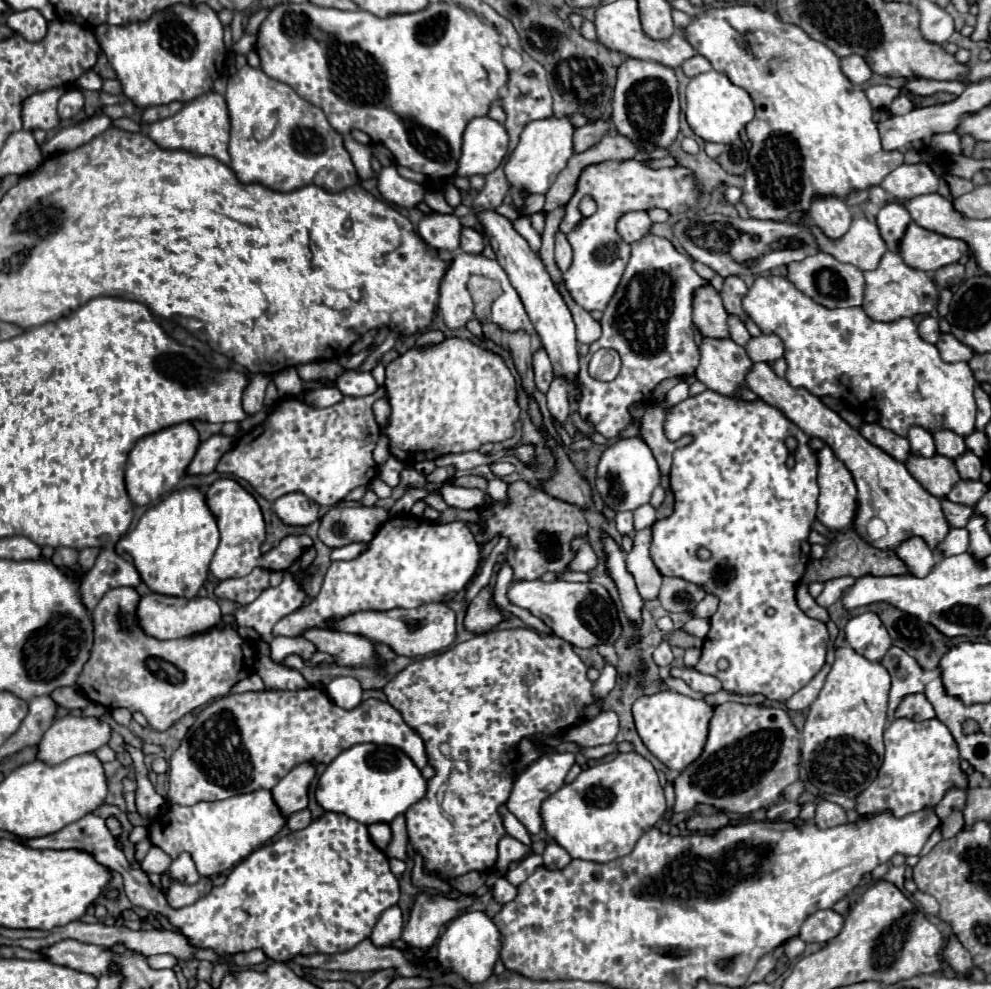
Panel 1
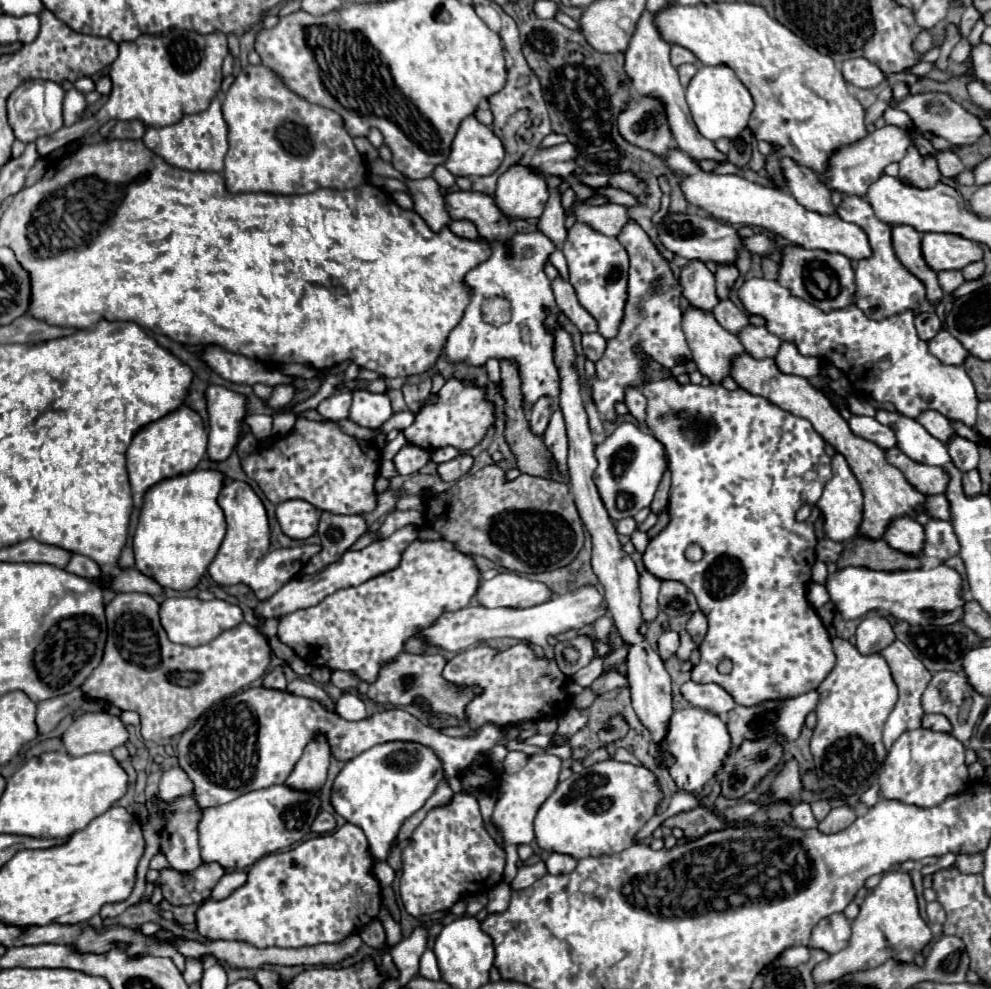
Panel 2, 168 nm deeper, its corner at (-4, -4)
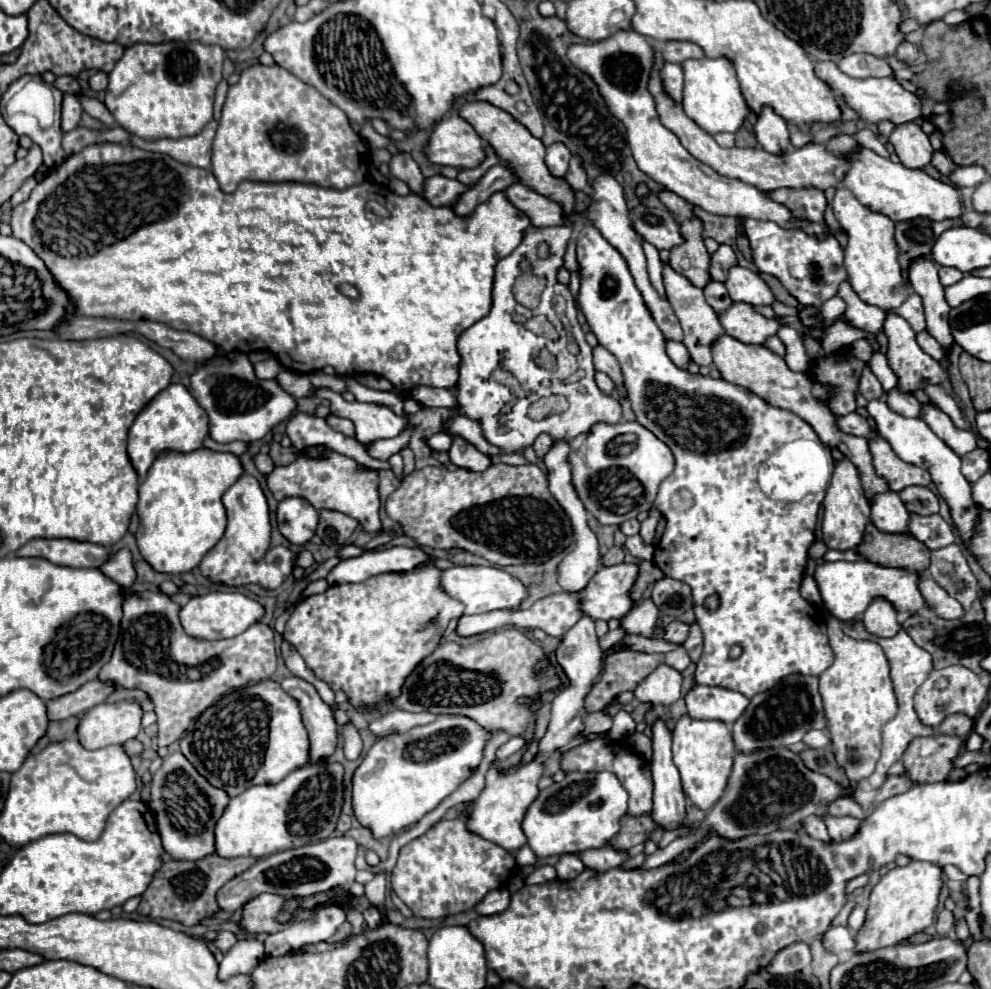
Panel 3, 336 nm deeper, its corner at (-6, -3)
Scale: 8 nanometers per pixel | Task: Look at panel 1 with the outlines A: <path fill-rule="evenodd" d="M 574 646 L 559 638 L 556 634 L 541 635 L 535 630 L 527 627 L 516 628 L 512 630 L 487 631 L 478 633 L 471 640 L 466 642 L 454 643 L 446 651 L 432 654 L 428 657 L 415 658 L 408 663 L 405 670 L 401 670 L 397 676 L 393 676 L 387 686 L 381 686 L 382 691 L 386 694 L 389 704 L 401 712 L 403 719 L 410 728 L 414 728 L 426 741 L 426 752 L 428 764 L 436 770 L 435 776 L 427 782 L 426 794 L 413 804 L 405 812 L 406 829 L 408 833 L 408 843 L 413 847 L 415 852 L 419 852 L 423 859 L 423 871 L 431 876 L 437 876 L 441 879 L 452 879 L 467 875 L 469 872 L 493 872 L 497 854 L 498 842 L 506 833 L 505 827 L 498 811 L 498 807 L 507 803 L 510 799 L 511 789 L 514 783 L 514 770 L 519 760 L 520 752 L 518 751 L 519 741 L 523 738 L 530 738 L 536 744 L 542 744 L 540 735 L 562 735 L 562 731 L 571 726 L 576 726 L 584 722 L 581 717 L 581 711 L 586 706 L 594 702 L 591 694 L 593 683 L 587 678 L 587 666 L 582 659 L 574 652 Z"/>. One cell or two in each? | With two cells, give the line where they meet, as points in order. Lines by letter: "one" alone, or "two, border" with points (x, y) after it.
A: one

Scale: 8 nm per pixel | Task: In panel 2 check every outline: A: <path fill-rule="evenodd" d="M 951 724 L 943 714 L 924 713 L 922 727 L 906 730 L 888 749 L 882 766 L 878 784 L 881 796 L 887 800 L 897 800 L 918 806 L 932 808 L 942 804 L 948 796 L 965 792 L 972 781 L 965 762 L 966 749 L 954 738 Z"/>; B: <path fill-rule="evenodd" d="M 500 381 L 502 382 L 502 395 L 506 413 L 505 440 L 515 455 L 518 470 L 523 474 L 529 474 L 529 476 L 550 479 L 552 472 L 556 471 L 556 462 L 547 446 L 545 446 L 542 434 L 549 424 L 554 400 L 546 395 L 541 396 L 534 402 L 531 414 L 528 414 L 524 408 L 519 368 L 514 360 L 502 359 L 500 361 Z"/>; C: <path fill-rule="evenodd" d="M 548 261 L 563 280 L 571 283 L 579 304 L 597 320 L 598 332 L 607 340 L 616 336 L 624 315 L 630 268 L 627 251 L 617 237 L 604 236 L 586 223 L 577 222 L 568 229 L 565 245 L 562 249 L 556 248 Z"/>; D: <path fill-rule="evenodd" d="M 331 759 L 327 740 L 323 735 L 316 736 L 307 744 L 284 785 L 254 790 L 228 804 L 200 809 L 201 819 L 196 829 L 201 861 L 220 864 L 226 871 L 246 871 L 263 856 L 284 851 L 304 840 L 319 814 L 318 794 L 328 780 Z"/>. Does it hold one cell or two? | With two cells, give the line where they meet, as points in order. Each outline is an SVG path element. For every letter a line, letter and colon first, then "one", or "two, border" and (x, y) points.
A: two, border (922, 727), (936, 731), (949, 733)
B: two, border (529, 414), (527, 418), (530, 429), (536, 434), (541, 435)
C: two, border (562, 249), (561, 251), (568, 267), (568, 280)
D: two, border (284, 785), (286, 784), (299, 791), (318, 793)

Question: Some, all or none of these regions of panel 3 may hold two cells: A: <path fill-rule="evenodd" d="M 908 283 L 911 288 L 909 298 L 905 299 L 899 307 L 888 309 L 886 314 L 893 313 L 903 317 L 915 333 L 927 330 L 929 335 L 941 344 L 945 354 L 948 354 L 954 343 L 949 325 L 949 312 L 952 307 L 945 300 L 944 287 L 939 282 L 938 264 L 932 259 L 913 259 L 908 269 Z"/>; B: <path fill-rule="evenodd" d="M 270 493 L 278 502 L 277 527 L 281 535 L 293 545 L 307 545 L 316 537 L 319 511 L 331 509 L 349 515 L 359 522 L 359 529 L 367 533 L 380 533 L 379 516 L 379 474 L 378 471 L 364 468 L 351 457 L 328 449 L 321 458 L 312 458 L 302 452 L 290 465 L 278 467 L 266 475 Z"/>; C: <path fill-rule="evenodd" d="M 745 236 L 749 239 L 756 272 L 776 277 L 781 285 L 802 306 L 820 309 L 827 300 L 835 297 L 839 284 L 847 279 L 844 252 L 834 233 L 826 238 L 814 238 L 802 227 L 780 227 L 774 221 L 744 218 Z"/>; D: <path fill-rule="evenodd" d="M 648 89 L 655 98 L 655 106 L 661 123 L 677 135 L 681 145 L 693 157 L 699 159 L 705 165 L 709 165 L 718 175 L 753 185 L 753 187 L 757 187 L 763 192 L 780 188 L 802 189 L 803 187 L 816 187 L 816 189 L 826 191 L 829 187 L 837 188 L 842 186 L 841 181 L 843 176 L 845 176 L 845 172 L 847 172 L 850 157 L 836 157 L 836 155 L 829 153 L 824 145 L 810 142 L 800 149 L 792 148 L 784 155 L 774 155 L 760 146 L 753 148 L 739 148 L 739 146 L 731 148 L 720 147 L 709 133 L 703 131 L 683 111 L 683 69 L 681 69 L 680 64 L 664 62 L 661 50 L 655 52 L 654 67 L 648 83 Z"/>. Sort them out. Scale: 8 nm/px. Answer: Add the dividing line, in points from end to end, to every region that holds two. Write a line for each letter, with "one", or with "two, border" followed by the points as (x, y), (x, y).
A: two, border (911, 291), (916, 292), (921, 298), (926, 329)
B: two, border (278, 502), (285, 497), (301, 496), (318, 511)
C: one
D: two, border (663, 61), (657, 71), (660, 83), (663, 89), (676, 102), (681, 104)

